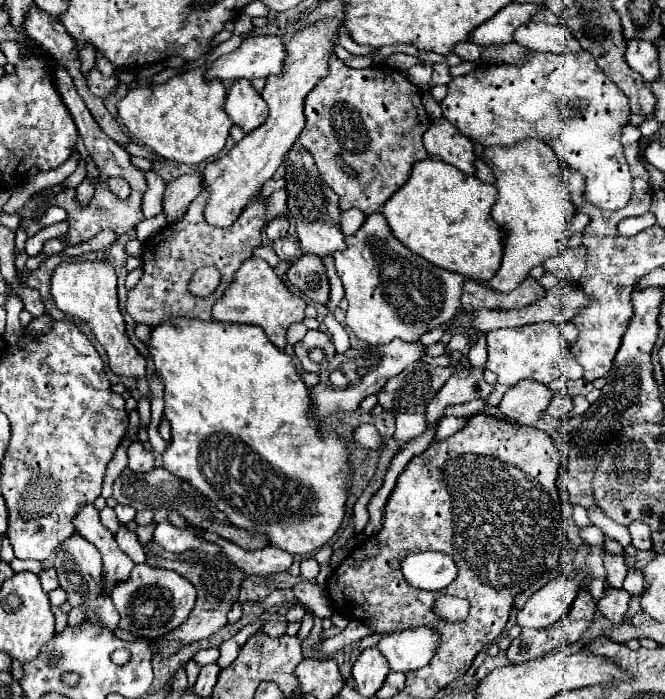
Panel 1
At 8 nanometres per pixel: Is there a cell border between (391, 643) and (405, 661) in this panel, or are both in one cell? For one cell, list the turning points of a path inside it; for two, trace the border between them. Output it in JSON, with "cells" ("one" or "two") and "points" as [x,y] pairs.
{"cells":"one","points":[[393,659]]}

